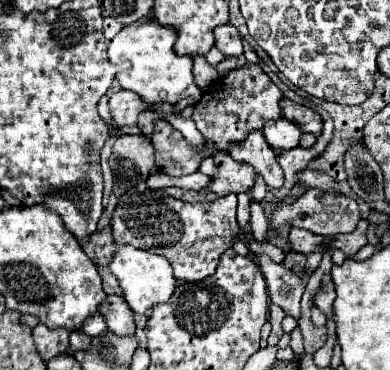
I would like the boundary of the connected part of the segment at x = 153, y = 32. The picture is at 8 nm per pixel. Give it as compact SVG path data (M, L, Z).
M153 16L141 18L131 26L125 26L111 42L109 42L109 62L115 66L125 66L117 72L117 80L121 88L135 92L139 98L145 98L147 104L177 104L183 98L199 100L201 90L193 82L193 60L191 56L177 56L173 52L175 30L161 26Z

